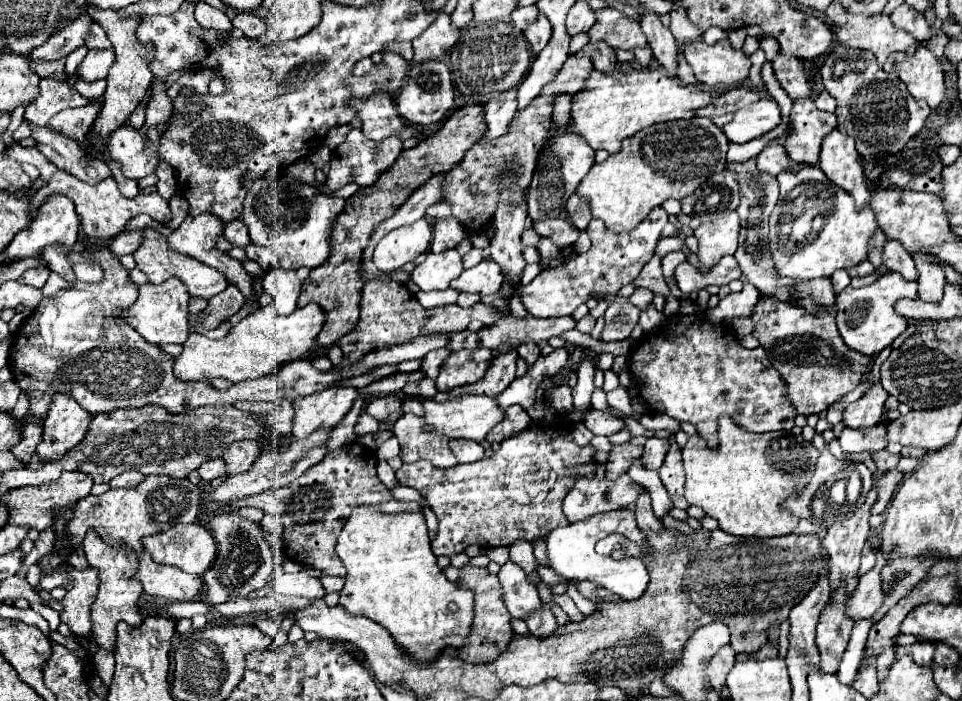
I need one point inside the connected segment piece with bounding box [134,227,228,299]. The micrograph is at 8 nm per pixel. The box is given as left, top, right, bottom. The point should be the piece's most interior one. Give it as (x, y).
(154, 258)

